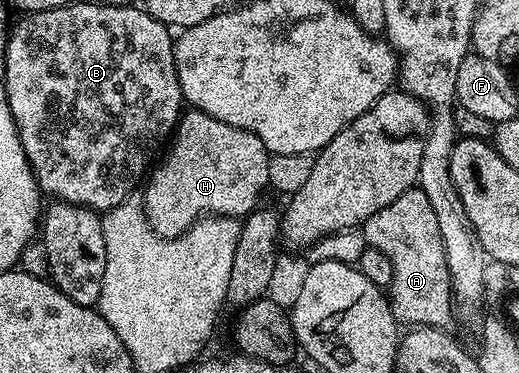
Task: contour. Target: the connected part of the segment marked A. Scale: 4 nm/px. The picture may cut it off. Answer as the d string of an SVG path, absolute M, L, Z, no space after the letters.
M418 187L398 195L394 203L382 207L362 226L365 242L382 251L392 264L390 304L397 322L408 327L444 327L454 313L452 281L444 258L438 219L430 208L430 199Z

